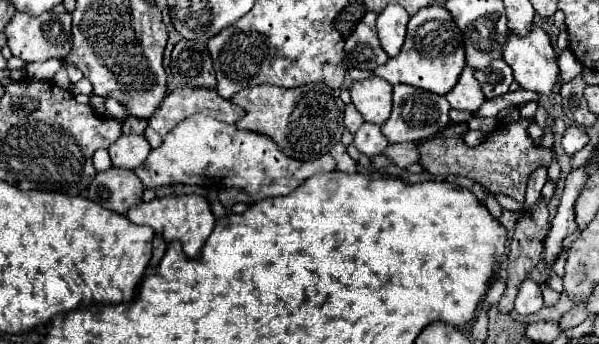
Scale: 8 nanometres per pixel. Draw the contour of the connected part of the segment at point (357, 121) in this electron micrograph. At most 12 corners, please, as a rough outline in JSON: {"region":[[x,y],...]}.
{"region":[[353,104],[345,106],[345,126],[357,132],[363,116]]}

